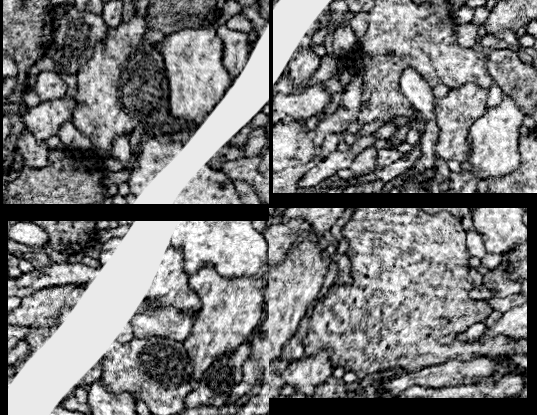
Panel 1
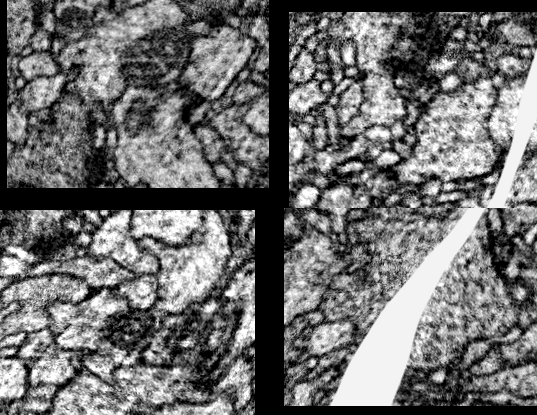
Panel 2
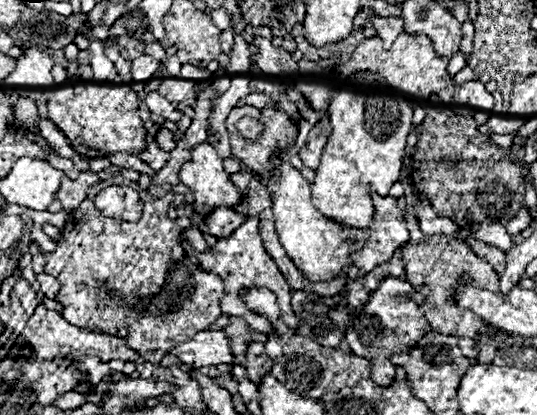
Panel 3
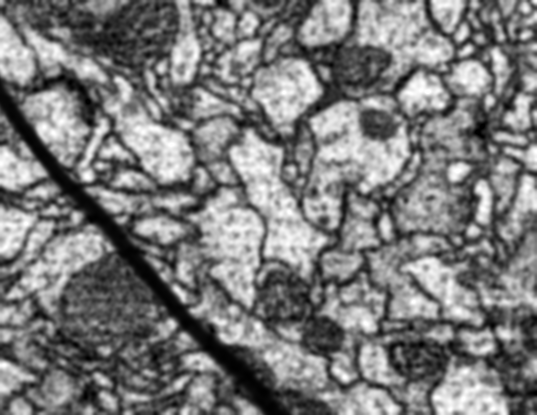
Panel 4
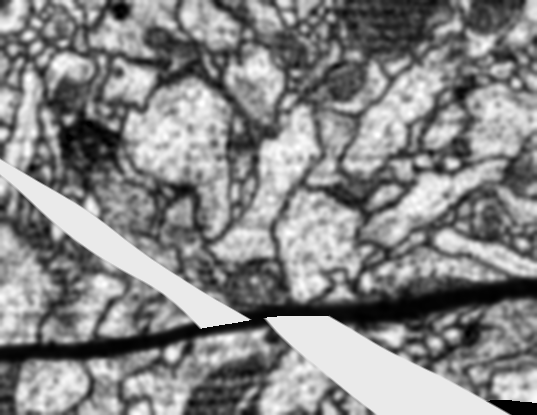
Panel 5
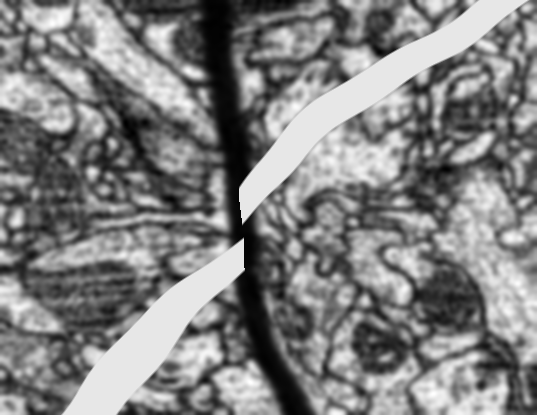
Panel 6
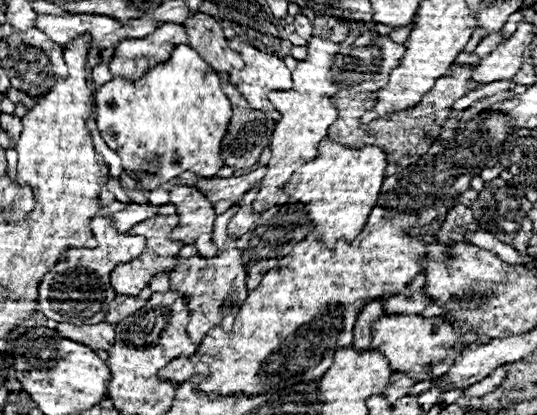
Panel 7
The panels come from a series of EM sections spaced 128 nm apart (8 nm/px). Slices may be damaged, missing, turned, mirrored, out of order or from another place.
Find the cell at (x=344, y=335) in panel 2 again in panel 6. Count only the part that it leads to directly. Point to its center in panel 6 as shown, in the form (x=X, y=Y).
(x=172, y=364)

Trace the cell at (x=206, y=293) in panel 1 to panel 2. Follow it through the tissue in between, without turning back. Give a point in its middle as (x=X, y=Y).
(x=186, y=274)

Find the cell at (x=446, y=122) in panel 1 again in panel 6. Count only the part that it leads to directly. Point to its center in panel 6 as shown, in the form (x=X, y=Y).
(x=16, y=93)

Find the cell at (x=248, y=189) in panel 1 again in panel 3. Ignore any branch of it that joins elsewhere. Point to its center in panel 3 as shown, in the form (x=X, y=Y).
(x=310, y=153)

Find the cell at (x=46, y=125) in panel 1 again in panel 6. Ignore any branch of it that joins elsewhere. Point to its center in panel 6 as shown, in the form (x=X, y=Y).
(x=385, y=105)

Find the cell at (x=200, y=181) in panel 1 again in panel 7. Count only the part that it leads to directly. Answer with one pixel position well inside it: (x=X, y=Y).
(x=178, y=121)

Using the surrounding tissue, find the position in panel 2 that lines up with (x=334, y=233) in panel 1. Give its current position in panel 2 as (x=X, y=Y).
(x=343, y=237)

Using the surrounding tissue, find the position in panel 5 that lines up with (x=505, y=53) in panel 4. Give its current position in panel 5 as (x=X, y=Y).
(x=39, y=47)

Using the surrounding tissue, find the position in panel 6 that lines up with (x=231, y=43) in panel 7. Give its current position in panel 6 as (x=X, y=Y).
(x=257, y=45)

